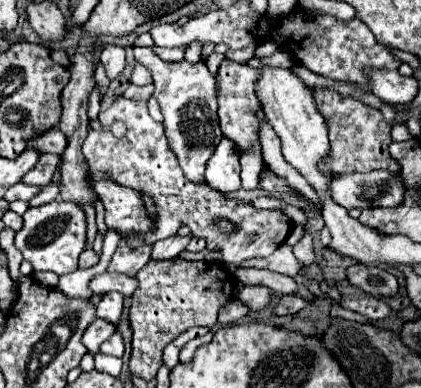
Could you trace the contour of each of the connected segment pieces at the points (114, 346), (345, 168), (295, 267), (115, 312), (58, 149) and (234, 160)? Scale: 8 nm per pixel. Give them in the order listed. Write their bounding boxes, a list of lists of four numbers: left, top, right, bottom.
[[100,333,124,357],[314,87,400,177],[246,243,302,277],[96,291,124,323],[28,127,66,155],[206,137,240,193]]

